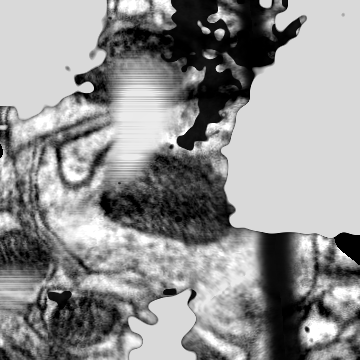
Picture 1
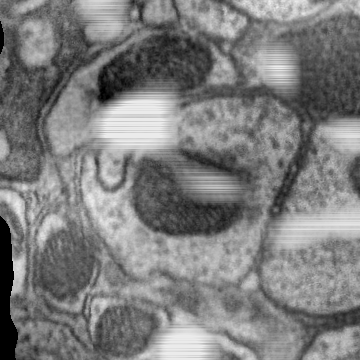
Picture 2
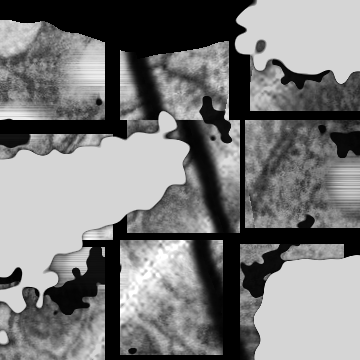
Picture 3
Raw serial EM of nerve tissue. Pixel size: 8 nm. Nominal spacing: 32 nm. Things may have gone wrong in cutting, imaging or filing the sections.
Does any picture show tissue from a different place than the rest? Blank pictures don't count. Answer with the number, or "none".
none

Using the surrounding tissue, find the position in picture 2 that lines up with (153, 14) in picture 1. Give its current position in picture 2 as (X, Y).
(180, 20)

